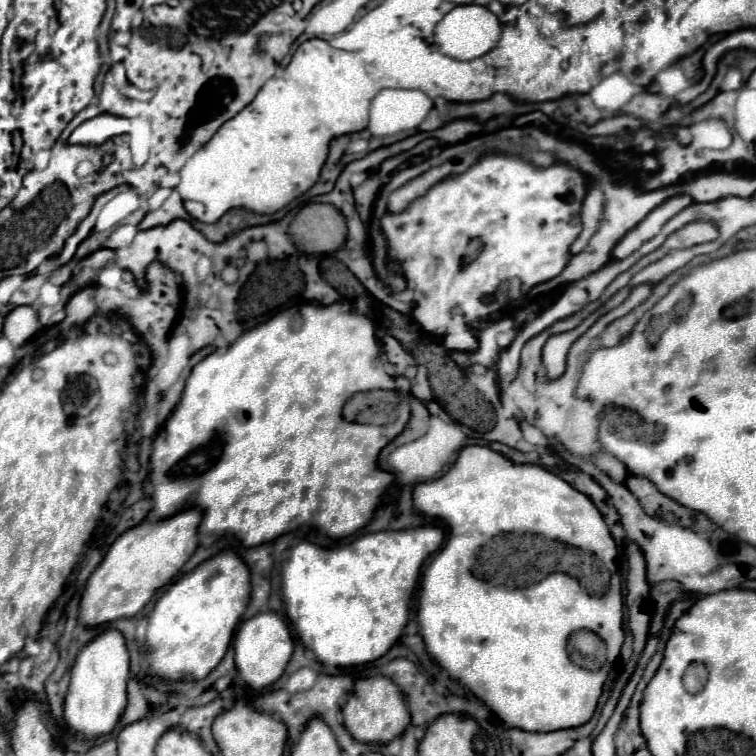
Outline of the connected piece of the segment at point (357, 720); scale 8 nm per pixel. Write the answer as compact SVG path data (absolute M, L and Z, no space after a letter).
M371 676L359 678L353 684L353 692L349 694L347 704L343 706L343 720L349 734L359 742L389 742L397 738L407 724L411 722L409 710L405 706L401 690L387 676Z

